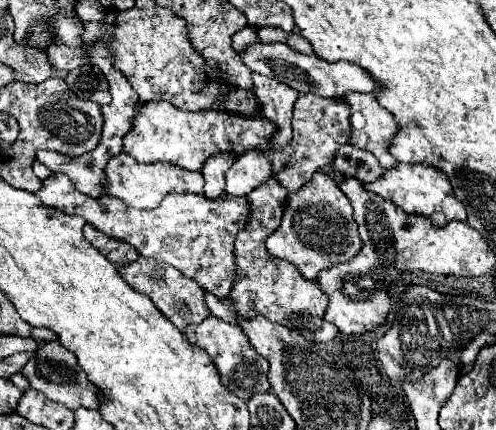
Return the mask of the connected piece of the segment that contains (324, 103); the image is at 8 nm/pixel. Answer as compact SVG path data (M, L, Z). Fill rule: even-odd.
M299 96L293 110L293 142L295 152L291 154L291 164L283 168L283 172L275 172L273 178L287 188L287 200L291 194L295 194L307 180L311 180L313 172L317 172L323 166L329 166L335 152L347 144L351 136L349 126L349 110L347 104L339 104L339 100L323 100L321 96Z

